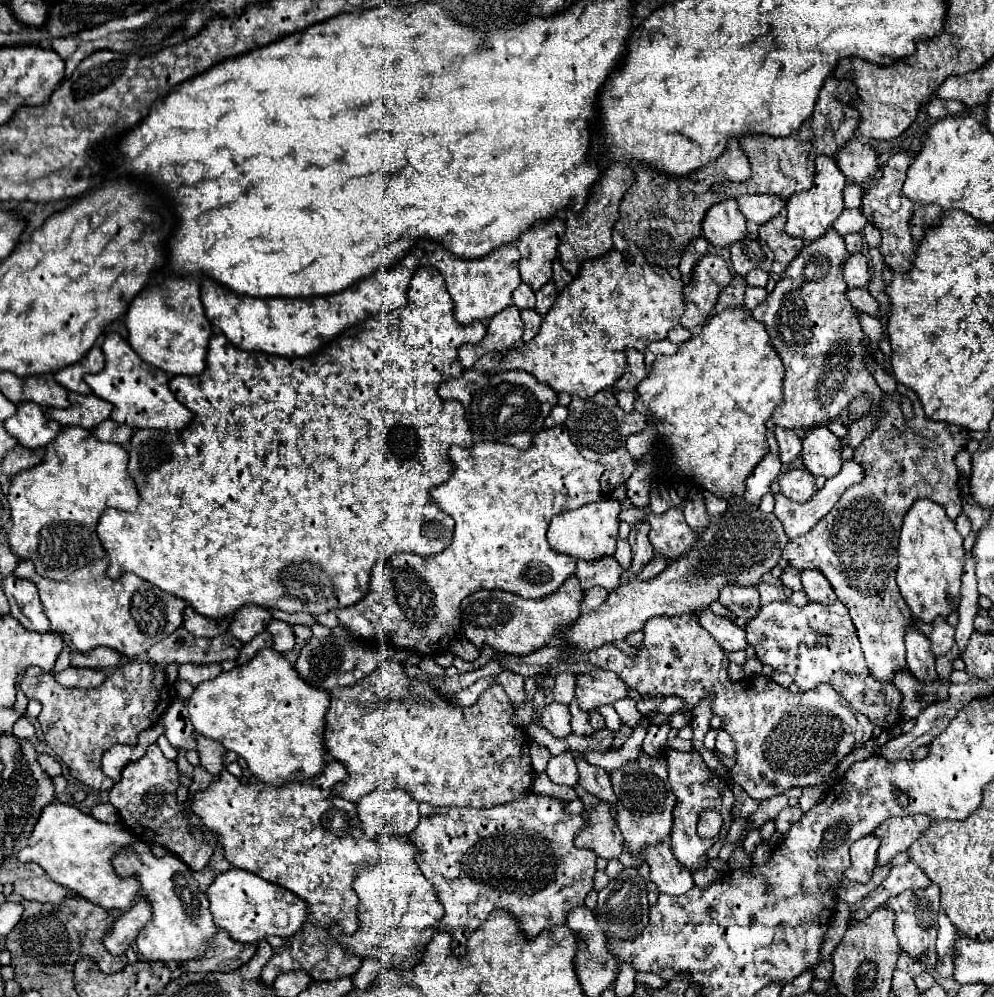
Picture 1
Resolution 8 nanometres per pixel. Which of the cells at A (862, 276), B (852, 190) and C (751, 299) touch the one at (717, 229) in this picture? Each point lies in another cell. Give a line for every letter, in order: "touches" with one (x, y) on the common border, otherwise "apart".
A: apart
B: apart
C: apart

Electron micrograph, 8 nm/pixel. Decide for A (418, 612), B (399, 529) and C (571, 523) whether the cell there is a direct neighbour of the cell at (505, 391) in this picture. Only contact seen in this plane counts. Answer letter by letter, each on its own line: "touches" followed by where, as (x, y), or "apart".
A: touches (509, 444)
B: touches (457, 401)
C: apart

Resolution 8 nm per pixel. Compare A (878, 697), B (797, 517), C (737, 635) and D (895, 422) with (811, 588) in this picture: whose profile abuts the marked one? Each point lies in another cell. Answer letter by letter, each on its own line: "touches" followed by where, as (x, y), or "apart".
A: touches (822, 603)
B: apart
C: apart
D: touches (825, 577)

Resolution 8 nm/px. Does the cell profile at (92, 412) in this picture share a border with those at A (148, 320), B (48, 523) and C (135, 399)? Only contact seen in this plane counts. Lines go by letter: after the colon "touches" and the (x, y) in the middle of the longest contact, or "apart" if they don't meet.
A: apart
B: touches (78, 426)
C: touches (106, 400)

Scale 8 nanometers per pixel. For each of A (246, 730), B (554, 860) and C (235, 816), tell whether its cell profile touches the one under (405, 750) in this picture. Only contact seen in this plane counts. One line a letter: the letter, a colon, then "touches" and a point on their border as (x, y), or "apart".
A: touches (325, 725)
B: touches (482, 807)
C: touches (342, 781)

